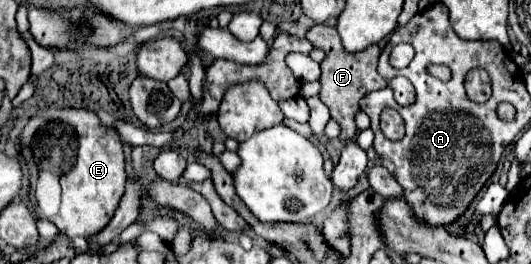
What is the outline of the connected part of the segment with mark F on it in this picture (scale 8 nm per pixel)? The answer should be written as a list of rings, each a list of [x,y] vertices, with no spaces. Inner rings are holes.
[[[314,25],[312,29],[306,31],[306,39],[316,47],[316,49],[322,49],[326,53],[324,61],[322,61],[322,77],[320,77],[320,99],[322,103],[330,109],[330,117],[340,125],[342,133],[340,133],[340,141],[348,141],[348,139],[354,139],[356,137],[356,125],[354,125],[354,115],[358,113],[358,103],[360,99],[374,91],[374,89],[382,89],[386,87],[388,83],[376,73],[376,63],[378,63],[378,57],[380,57],[380,47],[378,45],[372,45],[372,47],[366,47],[364,51],[360,53],[348,53],[344,51],[342,47],[342,41],[340,41],[340,35],[334,27],[328,27],[328,25]]]

